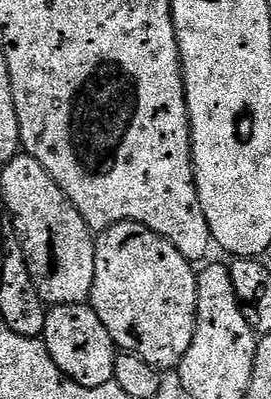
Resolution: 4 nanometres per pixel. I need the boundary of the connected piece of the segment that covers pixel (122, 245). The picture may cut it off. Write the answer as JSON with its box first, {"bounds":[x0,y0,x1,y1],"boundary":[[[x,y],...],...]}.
{"bounds":[88,223,191,370],"boundary":[[[128,223],[114,225],[98,237],[97,249],[95,245],[92,250],[93,282],[88,300],[98,325],[120,352],[138,357],[142,366],[176,370],[189,346],[191,313],[185,310],[181,281],[172,263],[157,250],[162,248],[161,238]]]}

